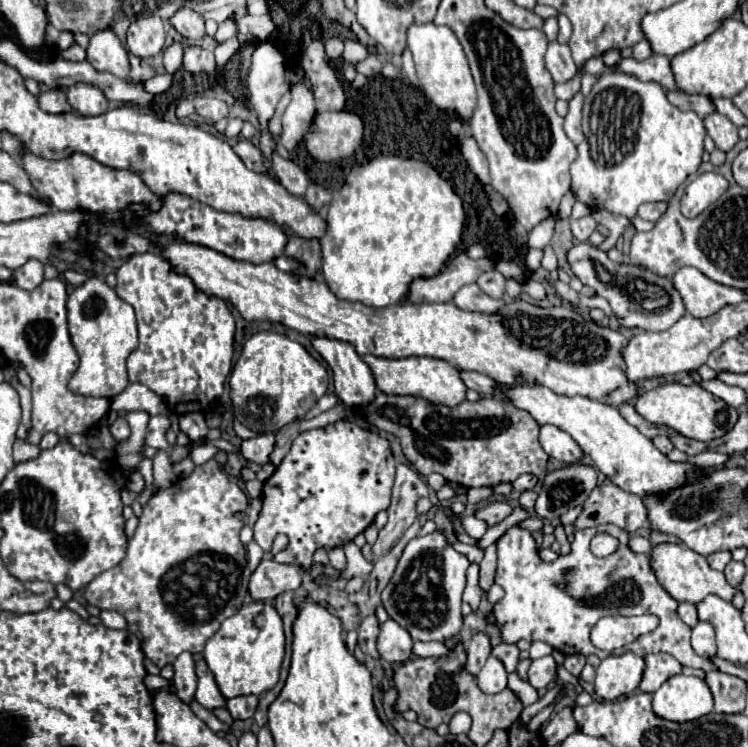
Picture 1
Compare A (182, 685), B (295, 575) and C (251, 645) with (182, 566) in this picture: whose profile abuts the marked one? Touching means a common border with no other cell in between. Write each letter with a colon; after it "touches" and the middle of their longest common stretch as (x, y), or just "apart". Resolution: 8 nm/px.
A: touches (179, 654)
B: touches (247, 583)
C: touches (219, 628)

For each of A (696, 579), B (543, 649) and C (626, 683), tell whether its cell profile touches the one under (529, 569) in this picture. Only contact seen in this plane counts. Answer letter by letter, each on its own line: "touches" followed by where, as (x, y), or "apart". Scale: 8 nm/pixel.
A: touches (659, 582)
B: touches (544, 642)
C: touches (635, 652)

